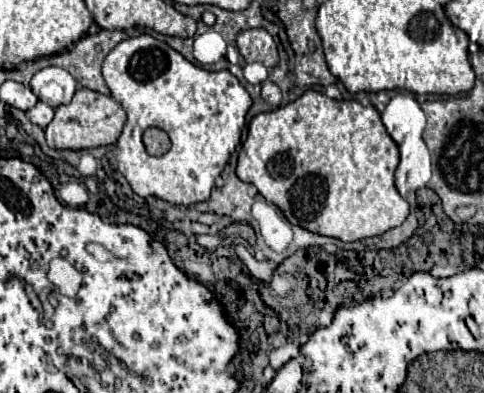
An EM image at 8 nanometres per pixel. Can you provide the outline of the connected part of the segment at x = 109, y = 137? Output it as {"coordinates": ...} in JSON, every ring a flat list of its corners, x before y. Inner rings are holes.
{"coordinates":[[80,87,76,89,76,95,68,105,60,105,56,109,52,123,45,129,45,138,50,149,82,151,116,143,124,123,126,123,126,113,122,105,118,105,118,101,114,101,110,95,102,95,98,91]]}

